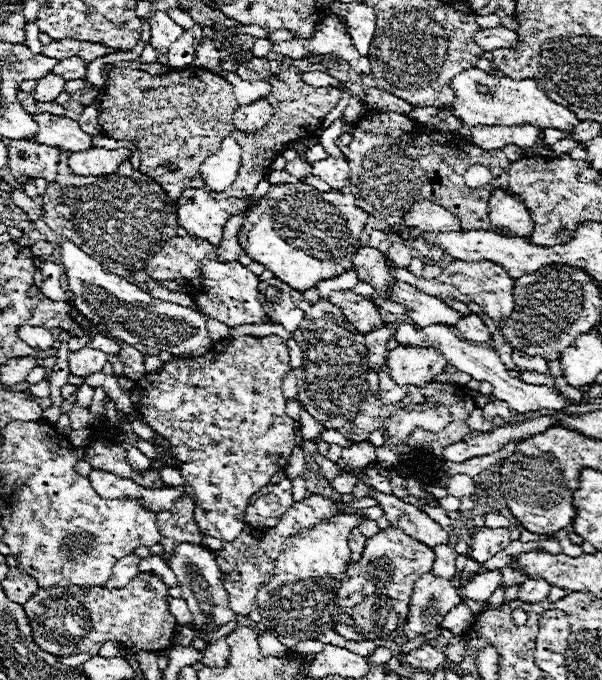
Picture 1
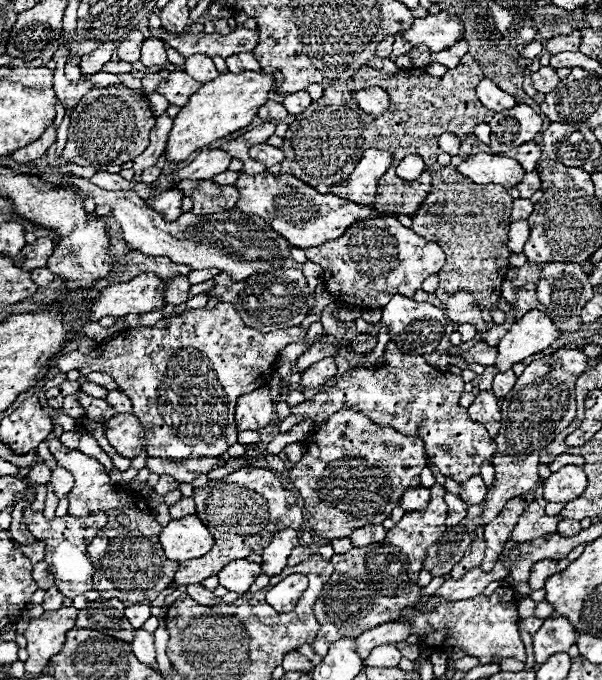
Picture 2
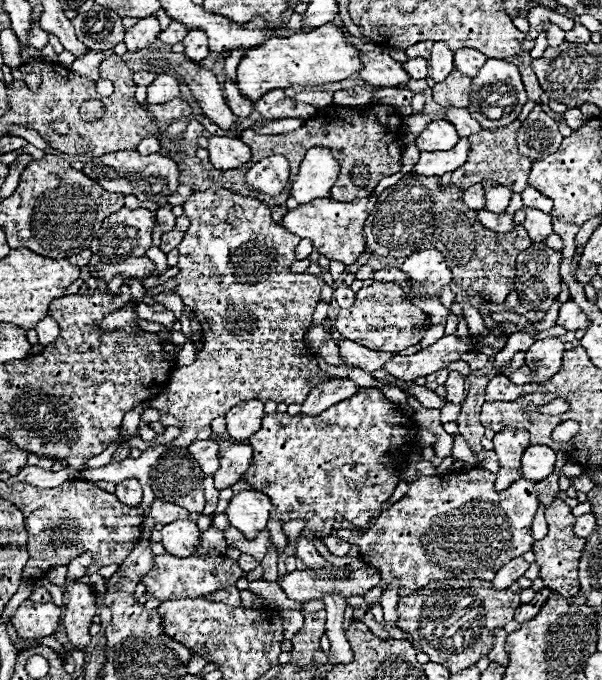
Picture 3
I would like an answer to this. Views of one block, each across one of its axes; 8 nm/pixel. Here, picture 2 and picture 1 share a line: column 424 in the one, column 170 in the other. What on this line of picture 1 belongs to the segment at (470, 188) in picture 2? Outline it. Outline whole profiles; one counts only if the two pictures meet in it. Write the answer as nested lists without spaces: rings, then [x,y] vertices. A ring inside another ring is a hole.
[[[62,152],[58,178],[48,184],[42,196],[46,224],[56,232],[56,236],[76,242],[80,250],[122,278],[130,278],[132,272],[144,270],[148,258],[152,258],[160,246],[172,238],[172,222],[176,222],[178,230],[176,204],[156,180],[134,170],[128,160],[124,160],[114,174],[92,180],[90,176],[76,176],[70,172],[66,162],[68,154],[70,152]]]

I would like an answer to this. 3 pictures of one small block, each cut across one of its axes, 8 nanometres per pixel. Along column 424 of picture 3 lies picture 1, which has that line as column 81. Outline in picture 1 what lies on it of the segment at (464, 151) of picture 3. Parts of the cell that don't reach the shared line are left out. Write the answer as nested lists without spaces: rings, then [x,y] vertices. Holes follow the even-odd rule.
[[[92,148],[88,152],[72,152],[68,156],[68,166],[72,174],[78,176],[100,176],[100,174],[114,174],[118,166],[130,158],[126,148]]]

